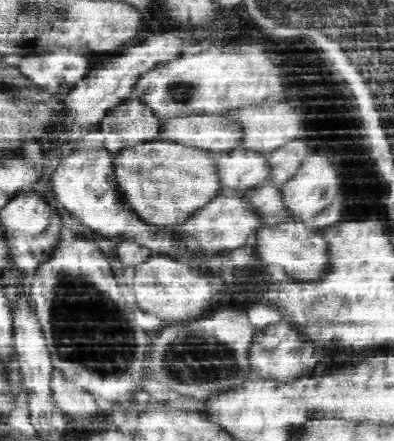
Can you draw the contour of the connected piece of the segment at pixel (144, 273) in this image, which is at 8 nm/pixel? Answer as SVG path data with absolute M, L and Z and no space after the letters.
M166 255L152 256L142 266L136 268L136 284L129 286L134 288L130 292L136 292L138 306L146 312L156 312L164 320L181 322L182 320L194 320L204 316L206 310L212 308L216 296L214 296L214 280L204 275L193 266L174 261Z

